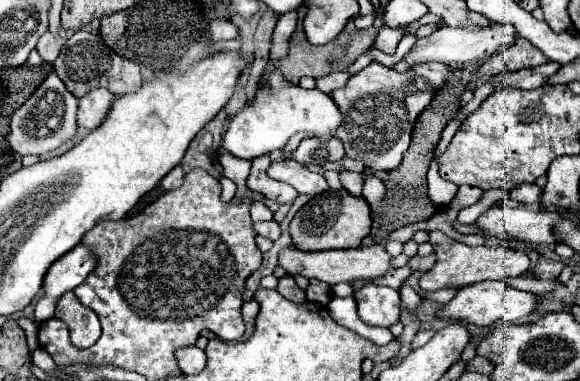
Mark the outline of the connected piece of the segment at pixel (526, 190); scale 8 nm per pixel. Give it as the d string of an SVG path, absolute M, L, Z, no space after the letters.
M527 183L527 185L521 185L521 187L515 187L509 191L509 197L511 199L517 199L525 205L537 205L537 209L543 209L539 207L539 201L541 201L541 193L543 189L539 189L535 183Z

